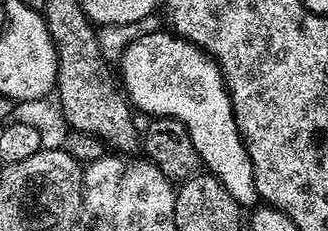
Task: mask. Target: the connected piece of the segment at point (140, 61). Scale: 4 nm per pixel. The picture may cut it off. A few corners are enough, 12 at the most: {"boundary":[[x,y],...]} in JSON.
{"boundary":[[169,30],[121,52],[132,107],[183,122],[242,209],[255,174],[217,63]]}

